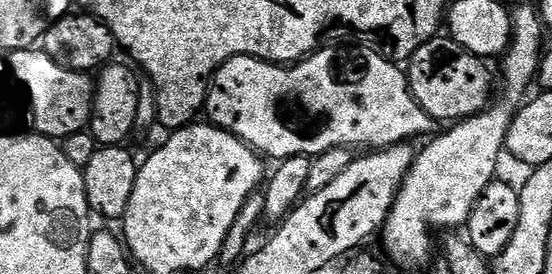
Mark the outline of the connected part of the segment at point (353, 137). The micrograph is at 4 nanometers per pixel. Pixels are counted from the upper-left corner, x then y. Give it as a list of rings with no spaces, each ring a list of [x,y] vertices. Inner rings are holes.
[[[324,45],[307,59],[291,65],[268,63],[252,55],[234,57],[221,65],[212,76],[206,104],[207,122],[230,132],[253,151],[275,161],[295,155],[325,155],[335,147],[381,149],[415,140],[415,135],[431,136],[437,130],[437,120],[431,119],[426,109],[418,105],[408,86],[407,74],[401,68],[399,71],[396,68],[399,66],[375,46],[368,46],[359,51],[356,47],[332,48]]]

